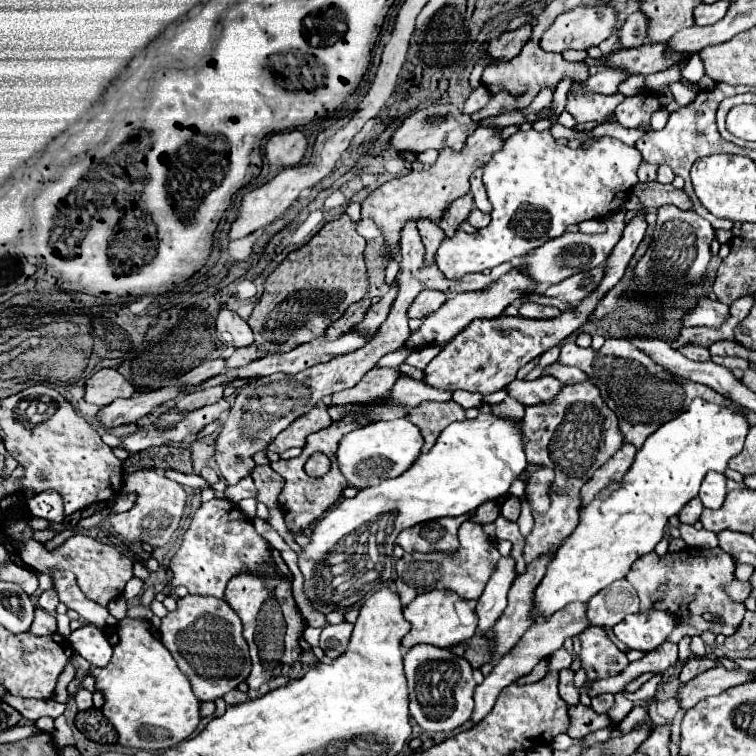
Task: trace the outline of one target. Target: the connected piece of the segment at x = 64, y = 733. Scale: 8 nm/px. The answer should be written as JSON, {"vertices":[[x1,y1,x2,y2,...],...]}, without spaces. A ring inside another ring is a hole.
{"vertices":[[64,715,58,717,54,723,56,723,56,731,58,731,58,733,52,733,52,739,54,739,56,747,58,747,58,749,62,749,62,747,76,747,76,741,74,741,74,737,72,737,70,727,66,725]]}

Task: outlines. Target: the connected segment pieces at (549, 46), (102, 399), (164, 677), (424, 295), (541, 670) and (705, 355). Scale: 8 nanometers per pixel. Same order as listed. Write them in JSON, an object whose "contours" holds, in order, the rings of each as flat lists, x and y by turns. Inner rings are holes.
{"contours":[[[578,7,558,15,554,25,544,33,542,47,550,53,566,49,586,51,598,47,616,29,616,9,612,7]],[[98,369,88,381,86,381,86,403,92,403,96,407,106,407,114,399,130,399,136,393,136,387,126,381,118,371,114,369]],[[124,619,116,627,118,645,104,669,94,669,96,687,104,695,106,703,102,713,116,727,120,743,144,751,164,751,176,743,188,739,200,723,200,701,194,697,190,681,178,669,170,651,154,637,146,620],[143,627,139,636,132,637,126,631]],[[426,289,426,291,422,291,414,301,412,301,412,305,408,307,408,319,424,319,426,315,430,315,430,313,434,313,434,311,438,311,438,307,446,301,446,293,438,293,438,291,430,291,430,289]],[[546,657,538,667,534,667,534,671,532,671,530,675,526,675,526,677,518,679,516,683,534,683,534,681,538,681,538,679,546,677,546,673,548,673,548,657]],[[688,343,686,347,680,349,680,353,686,355,686,359,690,359,690,361,710,361,710,351,704,349,704,347,700,347,700,345]]]}

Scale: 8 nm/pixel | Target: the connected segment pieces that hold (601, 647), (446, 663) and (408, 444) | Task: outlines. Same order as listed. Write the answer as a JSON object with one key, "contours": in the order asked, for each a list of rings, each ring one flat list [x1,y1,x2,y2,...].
{"contours":[[[588,627,580,633,580,665,586,669,586,681,598,681,622,673,628,657,608,639,604,627]],[[416,645,404,659,404,671,410,689,410,715,424,731,454,731,472,719,474,677,464,657,432,645]],[[394,419,394,421,378,421,364,427,358,427,350,433,346,433,336,453,332,455,338,461,338,469,346,479,346,485,364,489,378,483,380,479,390,479,402,475,414,459,420,455,422,449,422,435,416,425,412,425,408,419]]]}

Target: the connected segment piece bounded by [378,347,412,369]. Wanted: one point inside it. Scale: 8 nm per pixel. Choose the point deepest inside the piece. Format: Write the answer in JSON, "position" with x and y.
{"position":[395,360]}

